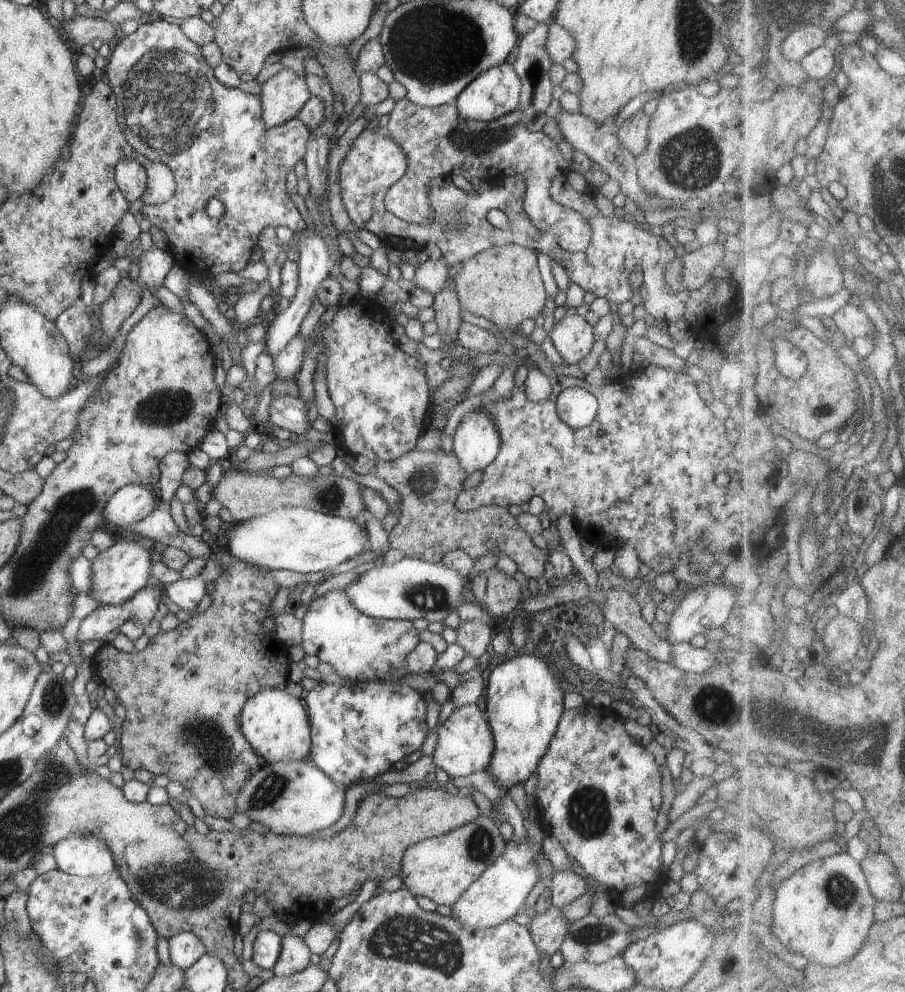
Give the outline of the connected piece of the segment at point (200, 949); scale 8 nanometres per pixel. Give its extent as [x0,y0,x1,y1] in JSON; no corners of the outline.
[170,932,204,971]

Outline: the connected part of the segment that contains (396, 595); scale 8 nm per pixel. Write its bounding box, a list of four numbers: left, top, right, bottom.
[344,558,472,623]

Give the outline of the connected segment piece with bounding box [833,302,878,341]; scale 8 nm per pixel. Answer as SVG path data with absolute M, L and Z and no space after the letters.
M848 302L833 318L847 338L852 341L857 337L870 338L875 331L878 331L864 308L851 302Z

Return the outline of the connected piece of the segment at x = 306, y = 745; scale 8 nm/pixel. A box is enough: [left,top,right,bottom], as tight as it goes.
[240,688,311,762]

